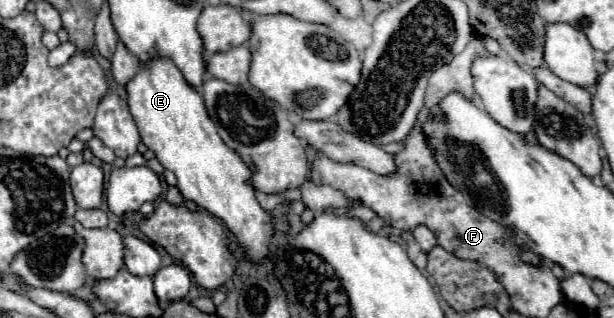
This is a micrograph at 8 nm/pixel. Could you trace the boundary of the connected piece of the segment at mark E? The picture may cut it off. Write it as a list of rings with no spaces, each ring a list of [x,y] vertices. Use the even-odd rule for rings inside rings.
[[[161,56],[139,62],[137,74],[125,84],[125,92],[143,144],[155,152],[157,160],[167,170],[175,174],[179,192],[187,200],[193,200],[197,206],[221,218],[239,238],[251,260],[263,260],[273,232],[271,218],[259,206],[255,188],[247,182],[251,178],[251,170],[215,132],[215,124],[207,116],[201,92],[183,78],[171,58]]]

